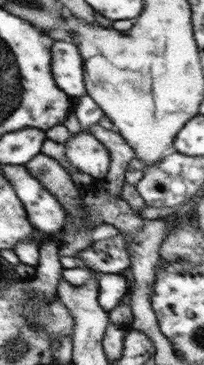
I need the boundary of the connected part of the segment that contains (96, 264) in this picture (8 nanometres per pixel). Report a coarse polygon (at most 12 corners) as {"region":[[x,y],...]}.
{"region":[[116,237],[78,252],[100,274],[128,273],[128,241]]}

